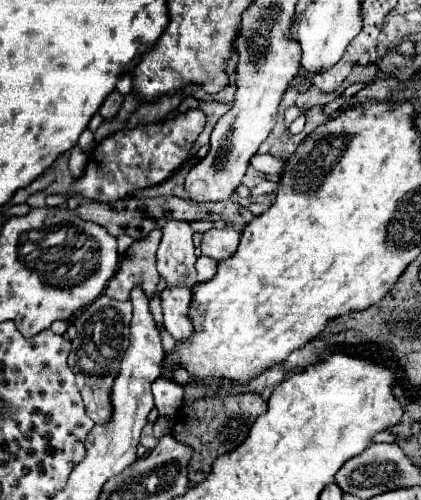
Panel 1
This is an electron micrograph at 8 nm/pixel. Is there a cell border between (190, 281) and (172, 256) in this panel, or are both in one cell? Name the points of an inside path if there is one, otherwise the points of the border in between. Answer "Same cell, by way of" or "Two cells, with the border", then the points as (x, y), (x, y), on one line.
Same cell, by way of (174, 276)

